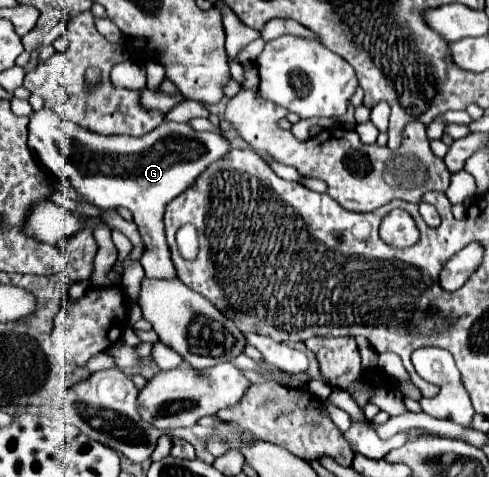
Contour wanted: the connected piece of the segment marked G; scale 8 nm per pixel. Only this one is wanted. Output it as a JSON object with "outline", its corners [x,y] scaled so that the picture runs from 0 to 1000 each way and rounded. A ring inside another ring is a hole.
{"outline":[[[100,226],[63,239],[59,306],[92,352],[137,377],[157,398],[166,419],[202,436],[252,432],[272,444],[276,470],[284,474],[284,491],[297,507],[288,558],[301,583],[362,579],[333,486],[337,432],[382,398],[427,344],[452,335],[476,310],[456,281],[403,277],[366,256],[333,256],[292,285],[211,285],[133,252]],[[137,277],[149,285],[137,285]]]}

